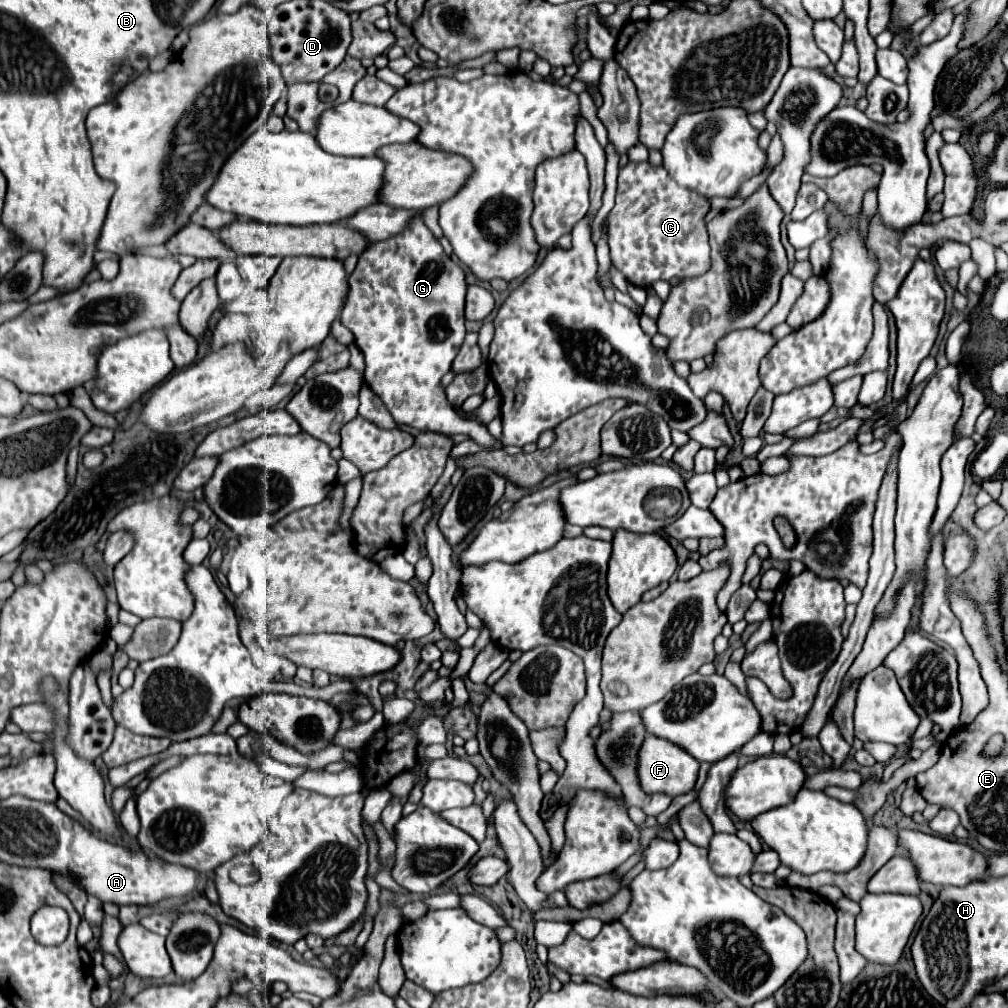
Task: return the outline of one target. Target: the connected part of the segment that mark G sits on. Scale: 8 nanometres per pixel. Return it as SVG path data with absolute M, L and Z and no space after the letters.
M412 217L396 237L368 243L348 283L350 293L340 321L352 331L364 355L366 385L382 399L396 425L448 435L464 433L480 445L500 449L502 443L484 425L466 421L452 409L440 383L466 335L466 279L462 267L442 251L422 217Z

